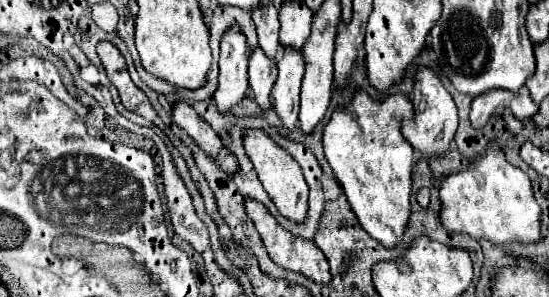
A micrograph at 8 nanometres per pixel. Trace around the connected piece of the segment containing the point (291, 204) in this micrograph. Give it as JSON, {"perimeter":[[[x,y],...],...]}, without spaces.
{"perimeter":[[[247,131],[243,137],[243,145],[245,145],[247,157],[255,165],[255,171],[259,175],[263,189],[267,191],[267,195],[271,197],[271,201],[275,203],[279,213],[283,217],[287,217],[289,221],[303,223],[307,219],[307,211],[309,211],[309,203],[307,203],[309,201],[309,185],[303,179],[303,173],[301,173],[297,161],[287,151],[277,147],[271,141],[271,137],[267,137],[263,131]]]}

